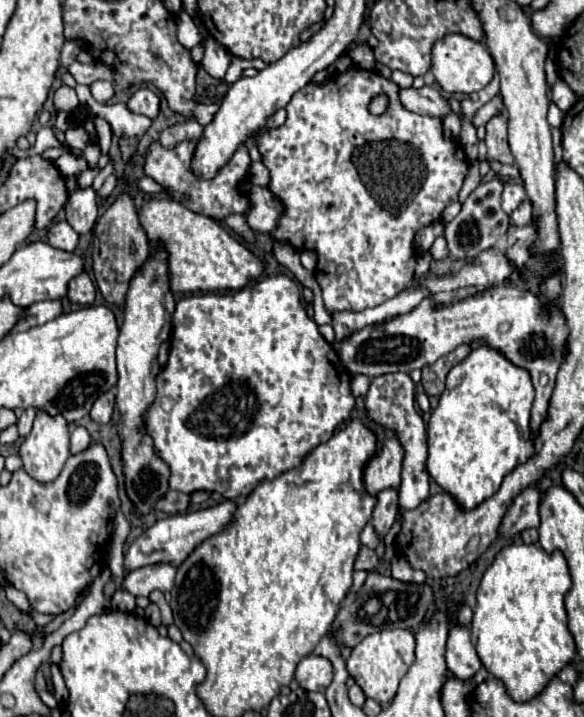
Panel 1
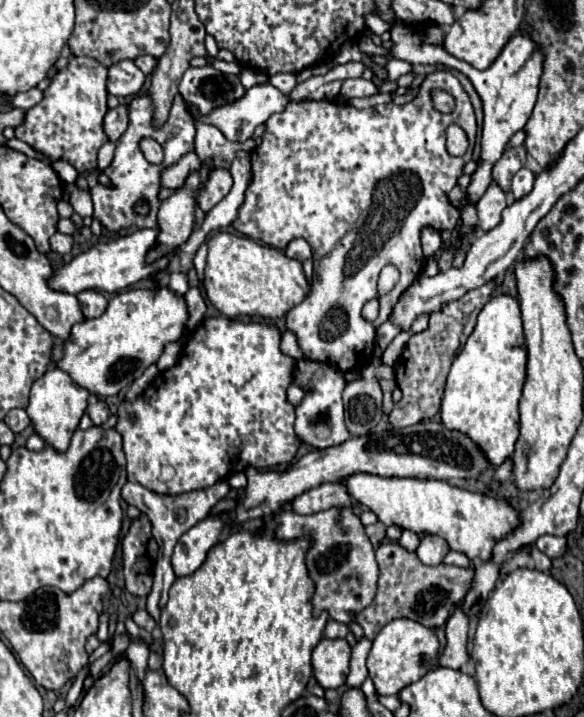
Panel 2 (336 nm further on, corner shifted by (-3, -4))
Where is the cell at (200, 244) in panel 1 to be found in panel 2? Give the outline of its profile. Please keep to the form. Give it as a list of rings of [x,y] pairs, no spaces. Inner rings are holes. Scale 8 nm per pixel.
[[[216,232],[208,236],[206,246],[208,258],[202,286],[212,306],[218,308],[228,318],[236,316],[280,318],[292,306],[302,302],[302,298],[310,292],[310,284],[308,280],[304,280],[302,264],[298,260],[288,258],[278,248],[258,244],[252,238],[238,236],[232,232]]]

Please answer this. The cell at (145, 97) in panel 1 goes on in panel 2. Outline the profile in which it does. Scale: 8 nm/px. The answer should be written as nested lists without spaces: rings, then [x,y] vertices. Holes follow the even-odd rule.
[[[120,104],[118,108],[110,110],[104,118],[104,132],[110,142],[116,142],[128,128],[128,106]]]

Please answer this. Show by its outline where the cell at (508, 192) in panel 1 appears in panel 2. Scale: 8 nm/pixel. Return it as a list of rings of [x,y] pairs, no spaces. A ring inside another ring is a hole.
[[[492,184],[484,196],[478,200],[476,210],[478,210],[478,226],[482,230],[492,230],[502,222],[502,210],[506,208],[506,196],[498,184]]]

